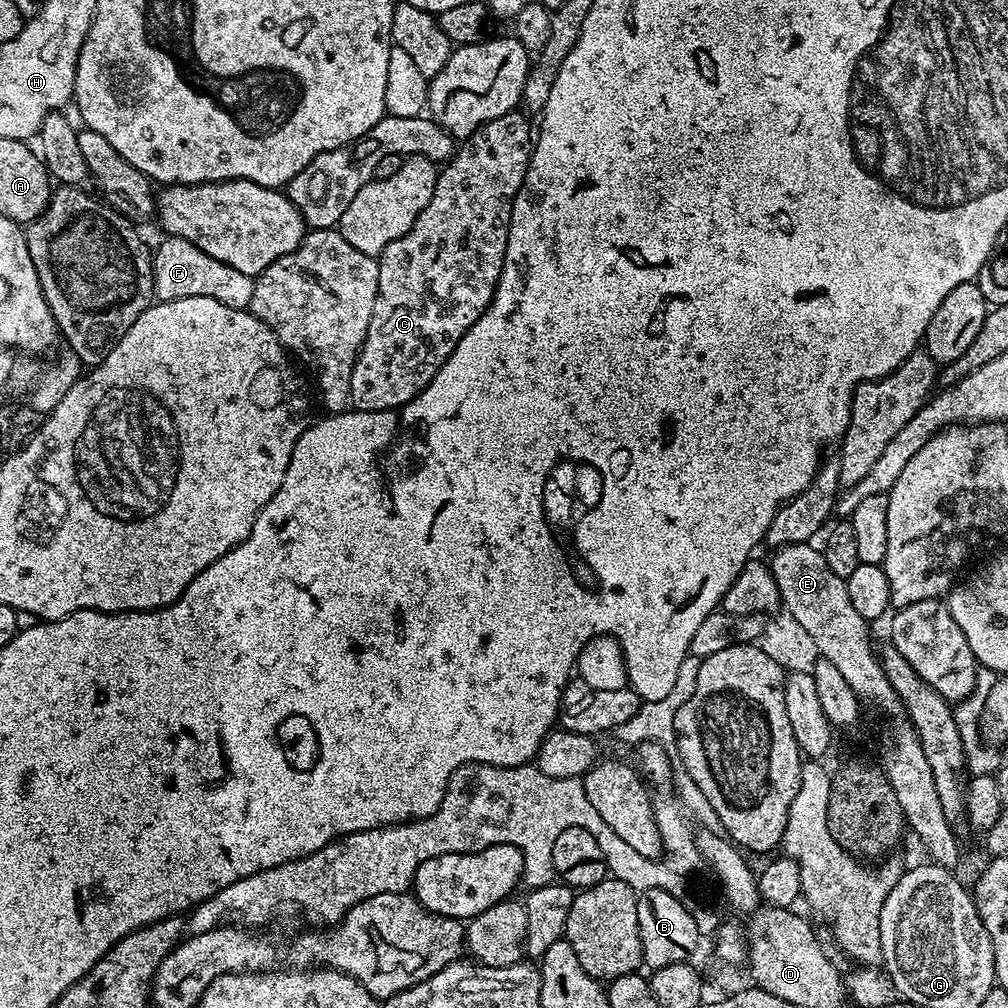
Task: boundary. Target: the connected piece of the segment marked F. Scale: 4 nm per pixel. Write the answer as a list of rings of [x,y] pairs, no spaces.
[[[168,236],[154,248],[152,258],[152,277],[154,278],[154,296],[157,301],[177,300],[178,298],[214,298],[231,308],[247,309],[256,285],[253,277],[234,270],[218,258],[210,258],[198,246],[186,242],[177,236]]]

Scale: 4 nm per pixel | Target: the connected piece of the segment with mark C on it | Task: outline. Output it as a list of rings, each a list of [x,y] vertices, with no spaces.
[[[513,110],[463,137],[451,160],[439,169],[434,198],[426,202],[426,210],[418,214],[414,226],[410,226],[402,238],[390,242],[390,246],[380,251],[378,298],[374,302],[374,314],[364,344],[354,362],[354,374],[350,374],[348,399],[355,411],[381,412],[400,408],[413,400],[432,383],[434,374],[438,374],[446,358],[450,358],[462,334],[466,334],[487,310],[502,274],[514,198],[532,159],[534,124],[527,118],[523,111]]]

